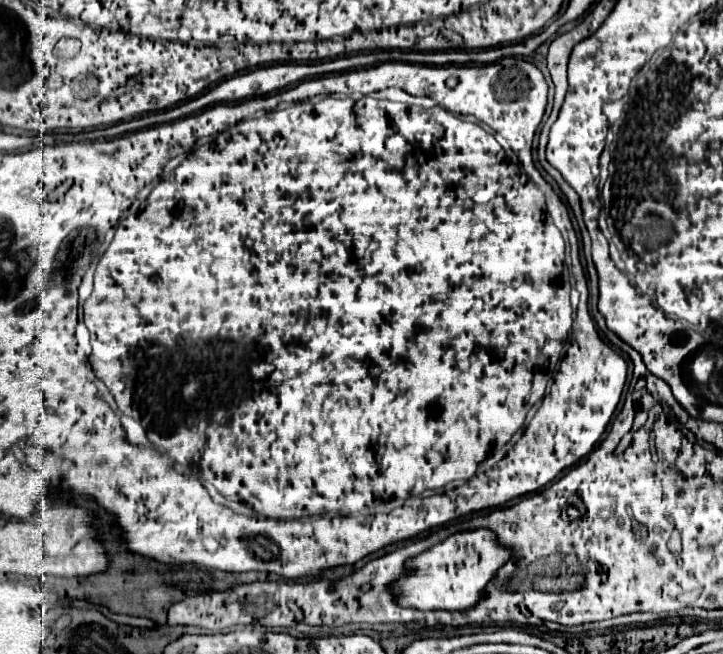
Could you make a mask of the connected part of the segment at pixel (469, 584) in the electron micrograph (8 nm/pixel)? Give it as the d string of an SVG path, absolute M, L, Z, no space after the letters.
M490 529L460 531L420 555L406 559L404 575L390 585L390 591L400 607L418 611L466 611L486 597L486 585L512 557L514 551L500 545L496 533L490 533Z

